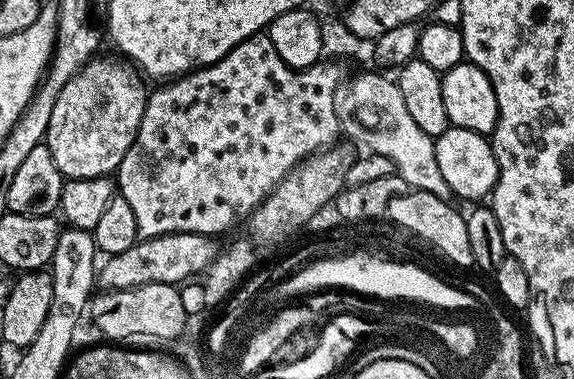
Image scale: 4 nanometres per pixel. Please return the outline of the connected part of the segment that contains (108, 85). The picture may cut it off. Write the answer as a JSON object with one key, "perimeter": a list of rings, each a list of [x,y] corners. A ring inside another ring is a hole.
{"perimeter":[[[96,55],[84,63],[61,87],[61,95],[53,103],[45,144],[65,179],[111,177],[134,143],[145,115],[149,89],[143,86],[139,70],[122,56],[103,56]]]}

